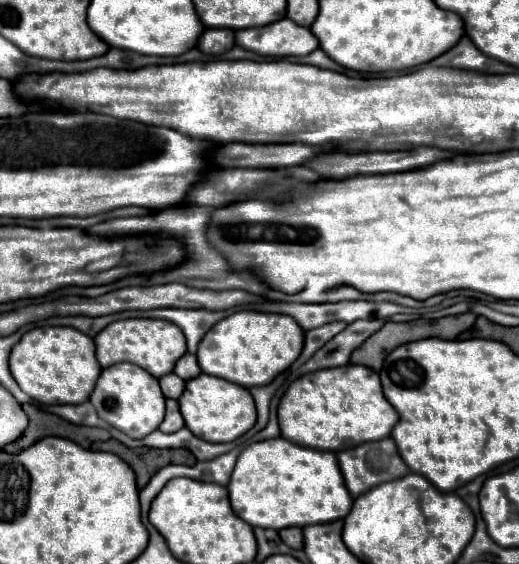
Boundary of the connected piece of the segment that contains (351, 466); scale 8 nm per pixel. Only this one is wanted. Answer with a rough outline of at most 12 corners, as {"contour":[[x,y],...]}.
{"contour":[[390,437],[336,453],[350,495],[404,477]]}

